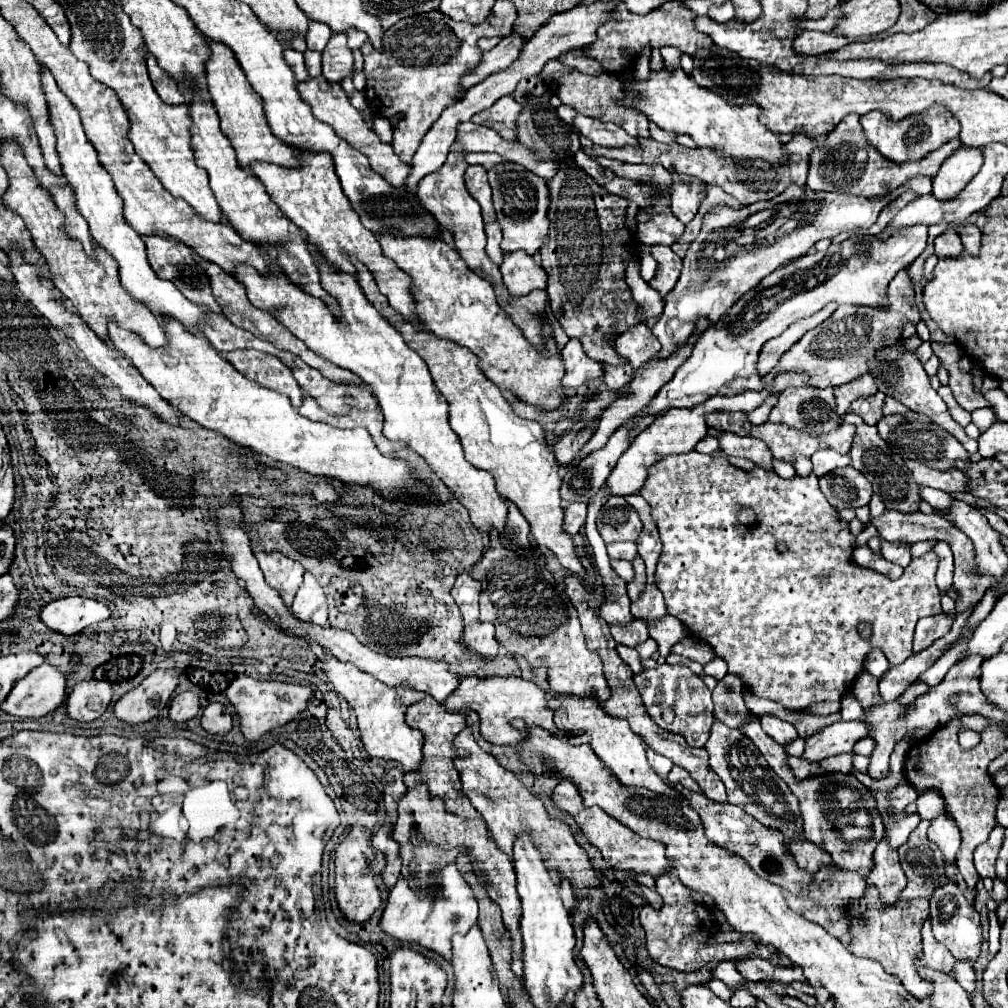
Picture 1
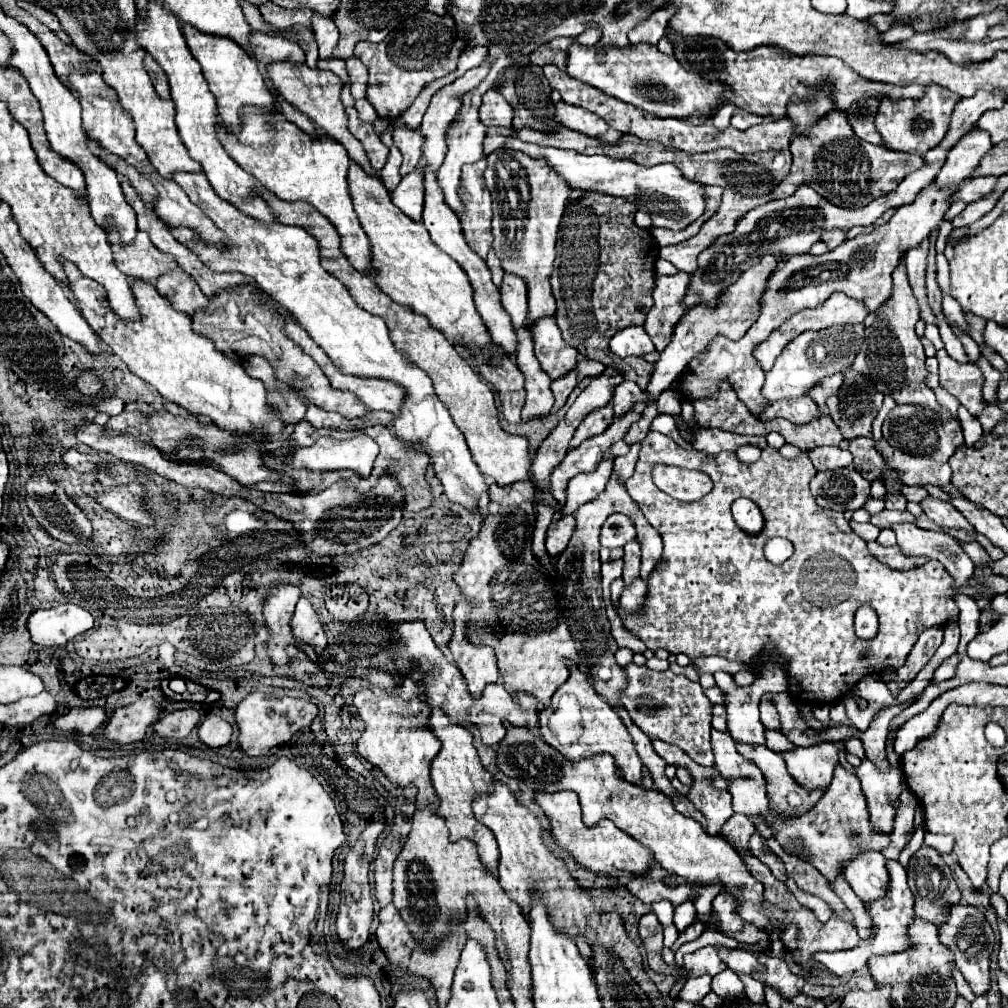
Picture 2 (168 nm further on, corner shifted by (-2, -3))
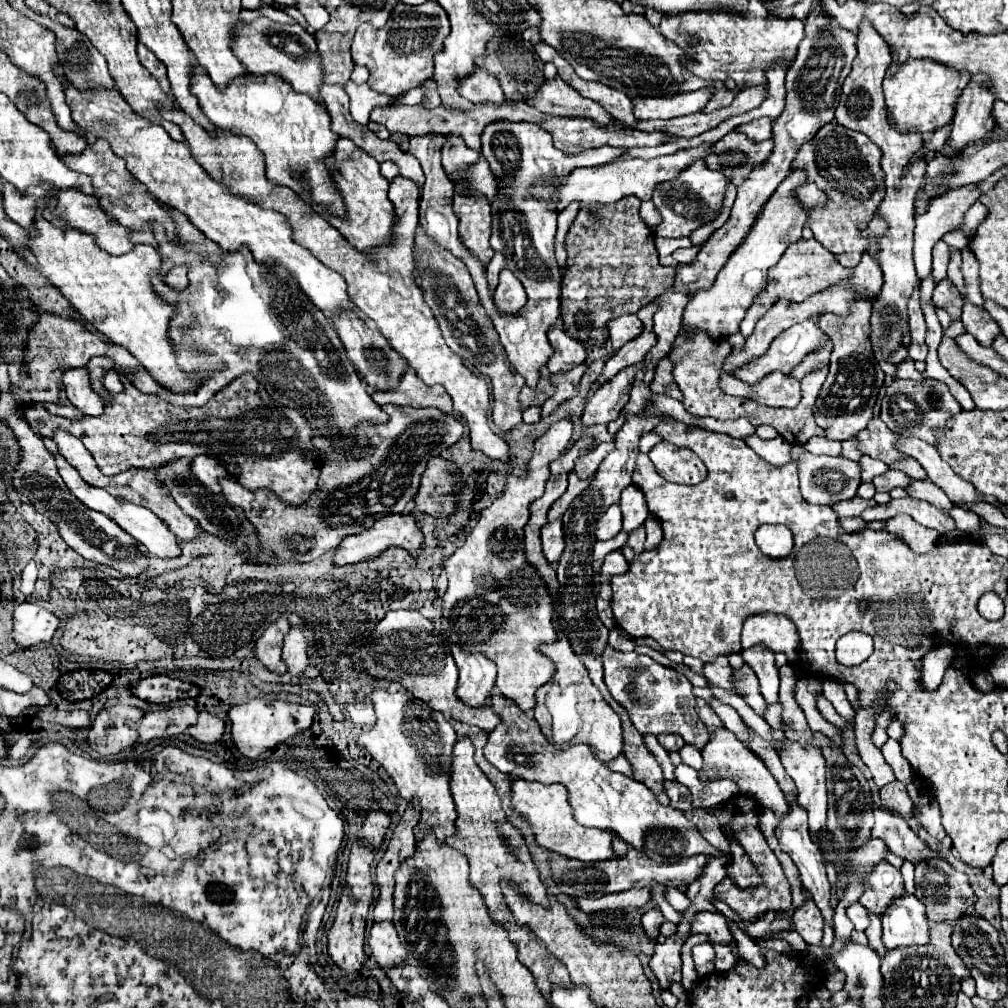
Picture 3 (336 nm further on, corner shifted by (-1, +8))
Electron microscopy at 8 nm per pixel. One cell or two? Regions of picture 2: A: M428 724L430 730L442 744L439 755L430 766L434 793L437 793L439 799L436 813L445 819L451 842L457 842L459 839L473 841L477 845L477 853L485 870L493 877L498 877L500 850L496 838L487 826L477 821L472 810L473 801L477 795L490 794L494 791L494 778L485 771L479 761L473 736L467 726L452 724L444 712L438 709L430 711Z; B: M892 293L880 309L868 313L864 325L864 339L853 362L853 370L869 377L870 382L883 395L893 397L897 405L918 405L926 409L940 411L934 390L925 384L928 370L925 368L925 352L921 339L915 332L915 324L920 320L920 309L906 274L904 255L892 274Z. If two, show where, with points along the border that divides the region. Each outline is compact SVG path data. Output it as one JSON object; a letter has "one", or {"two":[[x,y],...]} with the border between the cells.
{"A":"one","B":"one"}

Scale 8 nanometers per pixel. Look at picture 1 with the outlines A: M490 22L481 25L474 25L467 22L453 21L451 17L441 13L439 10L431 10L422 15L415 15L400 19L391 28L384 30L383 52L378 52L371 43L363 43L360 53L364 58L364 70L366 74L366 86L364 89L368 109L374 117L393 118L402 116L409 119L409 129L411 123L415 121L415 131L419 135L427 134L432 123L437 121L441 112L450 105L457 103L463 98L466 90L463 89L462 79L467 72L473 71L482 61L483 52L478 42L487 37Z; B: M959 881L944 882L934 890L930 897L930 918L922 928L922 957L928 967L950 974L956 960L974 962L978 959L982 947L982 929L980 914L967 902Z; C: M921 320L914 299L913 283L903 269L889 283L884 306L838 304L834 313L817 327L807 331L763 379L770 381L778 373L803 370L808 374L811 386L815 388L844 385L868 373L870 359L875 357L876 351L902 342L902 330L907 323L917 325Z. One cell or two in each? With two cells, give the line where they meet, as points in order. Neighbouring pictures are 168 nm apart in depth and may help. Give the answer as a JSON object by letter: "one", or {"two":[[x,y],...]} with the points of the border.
{"A":"one","B":{"two":[[930,918],[932,934],[955,960]]},"C":"one"}

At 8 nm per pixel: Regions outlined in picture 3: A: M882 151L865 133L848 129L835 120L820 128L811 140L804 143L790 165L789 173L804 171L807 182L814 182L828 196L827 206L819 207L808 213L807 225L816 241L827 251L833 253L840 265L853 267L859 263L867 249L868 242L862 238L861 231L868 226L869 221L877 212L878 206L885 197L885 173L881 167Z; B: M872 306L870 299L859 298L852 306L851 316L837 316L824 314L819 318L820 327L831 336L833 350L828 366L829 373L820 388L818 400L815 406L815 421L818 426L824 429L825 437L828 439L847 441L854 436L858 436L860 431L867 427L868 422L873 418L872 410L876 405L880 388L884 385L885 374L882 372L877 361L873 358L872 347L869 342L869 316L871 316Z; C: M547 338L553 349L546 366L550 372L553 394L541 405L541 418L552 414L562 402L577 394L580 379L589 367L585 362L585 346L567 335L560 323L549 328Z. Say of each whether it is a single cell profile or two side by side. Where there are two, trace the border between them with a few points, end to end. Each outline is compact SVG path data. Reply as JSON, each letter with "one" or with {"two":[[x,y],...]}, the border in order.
{"A":"one","B":"one","C":{"two":[[585,362],[573,366],[565,372],[550,374]]}}

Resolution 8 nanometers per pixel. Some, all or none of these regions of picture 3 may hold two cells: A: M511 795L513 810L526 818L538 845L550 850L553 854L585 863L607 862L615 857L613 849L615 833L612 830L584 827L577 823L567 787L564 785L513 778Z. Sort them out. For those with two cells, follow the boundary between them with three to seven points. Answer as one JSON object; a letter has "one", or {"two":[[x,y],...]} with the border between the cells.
{"A":"one"}

